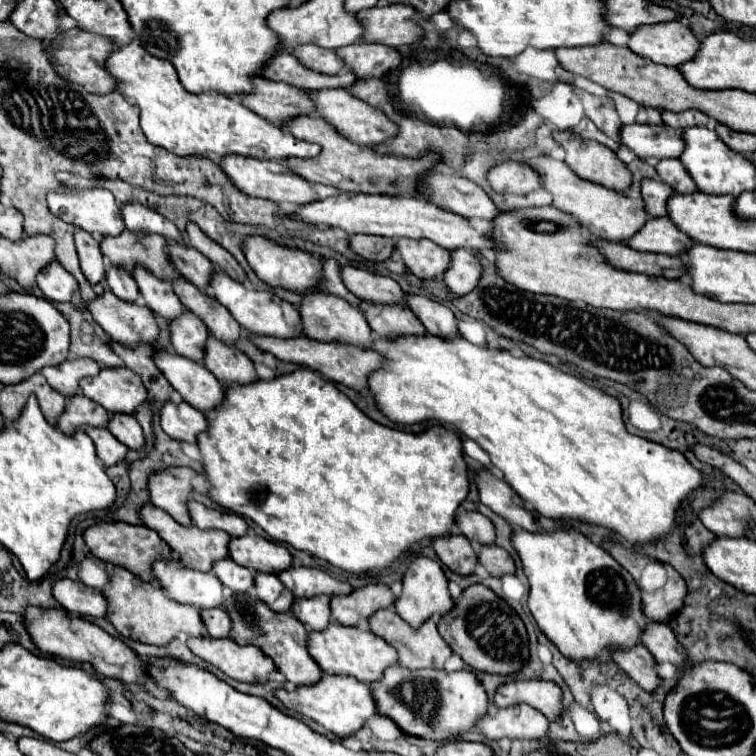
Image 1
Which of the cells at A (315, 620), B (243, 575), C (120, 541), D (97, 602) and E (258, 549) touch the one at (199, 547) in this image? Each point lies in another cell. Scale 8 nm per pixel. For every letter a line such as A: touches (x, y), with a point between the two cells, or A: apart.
A: apart
B: touches (216, 560)
C: touches (159, 536)
D: apart
E: touches (227, 546)

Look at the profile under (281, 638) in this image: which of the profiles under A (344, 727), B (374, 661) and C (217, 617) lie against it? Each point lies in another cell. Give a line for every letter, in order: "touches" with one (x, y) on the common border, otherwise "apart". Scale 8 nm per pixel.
A: touches (311, 683)
B: touches (310, 654)
C: touches (229, 620)

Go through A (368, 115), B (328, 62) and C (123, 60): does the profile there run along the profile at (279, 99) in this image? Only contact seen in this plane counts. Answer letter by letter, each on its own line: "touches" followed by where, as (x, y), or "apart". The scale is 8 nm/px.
A: touches (312, 100)
B: apart
C: touches (257, 113)

